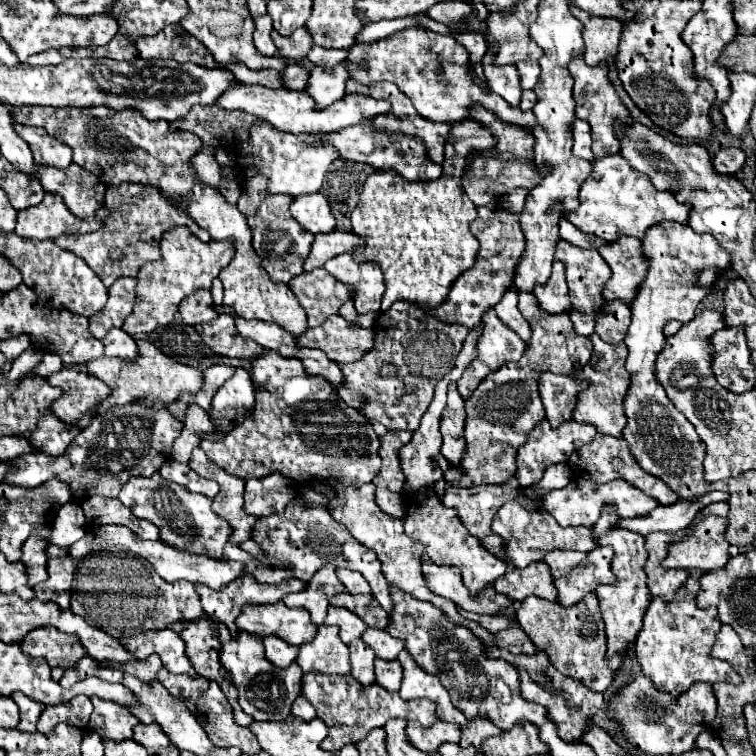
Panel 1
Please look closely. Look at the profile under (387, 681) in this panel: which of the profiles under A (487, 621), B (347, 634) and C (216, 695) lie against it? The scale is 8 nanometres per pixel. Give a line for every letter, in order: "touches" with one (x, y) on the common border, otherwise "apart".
A: apart
B: apart
C: apart

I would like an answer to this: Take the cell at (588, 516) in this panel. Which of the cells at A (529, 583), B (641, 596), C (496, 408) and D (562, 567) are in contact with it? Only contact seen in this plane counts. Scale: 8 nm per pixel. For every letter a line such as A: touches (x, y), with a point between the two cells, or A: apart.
A: apart
B: touches (598, 519)
C: apart
D: apart

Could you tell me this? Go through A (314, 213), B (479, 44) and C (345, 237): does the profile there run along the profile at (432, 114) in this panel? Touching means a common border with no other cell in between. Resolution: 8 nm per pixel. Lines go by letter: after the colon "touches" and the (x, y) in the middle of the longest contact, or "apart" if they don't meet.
A: apart
B: touches (468, 55)
C: apart

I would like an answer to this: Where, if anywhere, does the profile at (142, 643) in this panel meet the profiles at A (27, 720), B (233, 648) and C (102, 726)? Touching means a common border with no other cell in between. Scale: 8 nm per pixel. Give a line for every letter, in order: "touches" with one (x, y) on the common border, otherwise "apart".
A: apart
B: apart
C: apart

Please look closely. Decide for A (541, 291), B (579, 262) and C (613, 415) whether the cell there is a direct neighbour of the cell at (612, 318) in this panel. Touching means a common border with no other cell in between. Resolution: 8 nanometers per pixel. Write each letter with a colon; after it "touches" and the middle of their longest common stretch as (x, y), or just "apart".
A: apart
B: touches (598, 317)
C: touches (606, 342)

